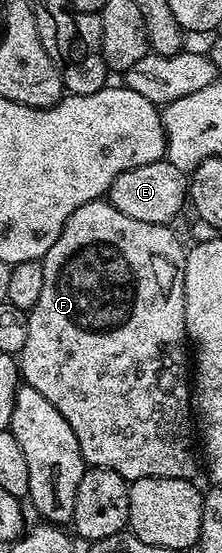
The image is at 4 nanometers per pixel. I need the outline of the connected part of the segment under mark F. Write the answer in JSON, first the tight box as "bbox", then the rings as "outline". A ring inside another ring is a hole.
{"bbox":[18,199,198,480],"outline":[[[95,199],[86,205],[82,205],[78,210],[70,216],[66,221],[66,225],[62,229],[62,233],[58,237],[58,241],[54,241],[54,245],[50,245],[50,249],[43,257],[44,272],[42,273],[42,294],[38,296],[38,305],[34,305],[28,312],[28,332],[26,333],[26,345],[22,345],[18,362],[20,364],[20,374],[23,382],[27,386],[38,389],[38,393],[42,393],[42,397],[46,397],[46,401],[50,401],[50,405],[54,405],[54,409],[58,409],[58,413],[62,413],[62,417],[66,417],[70,429],[74,429],[74,437],[78,437],[78,445],[82,449],[82,457],[88,467],[105,467],[106,469],[114,469],[114,473],[118,473],[126,480],[133,479],[187,479],[195,480],[196,475],[196,455],[198,459],[198,451],[192,448],[192,431],[194,435],[194,403],[190,398],[190,343],[188,330],[186,329],[186,301],[184,300],[184,260],[186,258],[186,247],[180,244],[178,236],[172,232],[173,228],[168,225],[154,225],[146,221],[134,221],[134,217],[126,217],[126,213],[118,213],[118,209],[114,209],[114,205],[104,199]]]}

